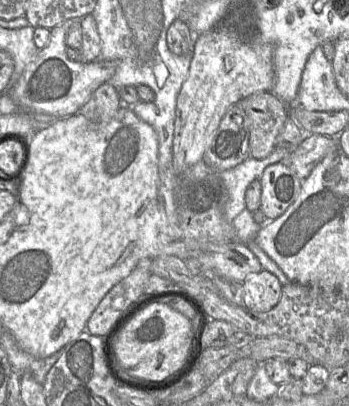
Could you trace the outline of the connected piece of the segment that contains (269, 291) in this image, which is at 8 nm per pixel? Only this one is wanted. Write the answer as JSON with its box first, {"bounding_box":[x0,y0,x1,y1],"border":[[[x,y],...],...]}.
{"bounding_box":[242,270,283,312],"border":[[[266,270],[249,274],[242,285],[243,306],[257,312],[266,312],[276,306],[283,287],[278,278]]]}

